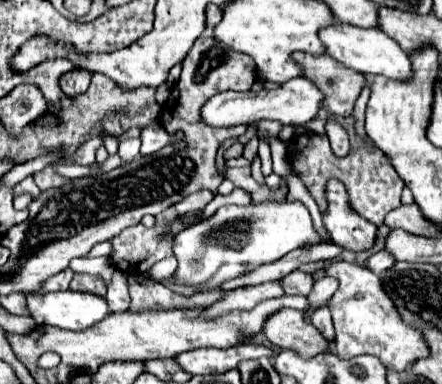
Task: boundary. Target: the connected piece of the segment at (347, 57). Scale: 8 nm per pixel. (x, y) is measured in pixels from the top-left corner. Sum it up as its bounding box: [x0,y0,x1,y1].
[320,23,412,81]

